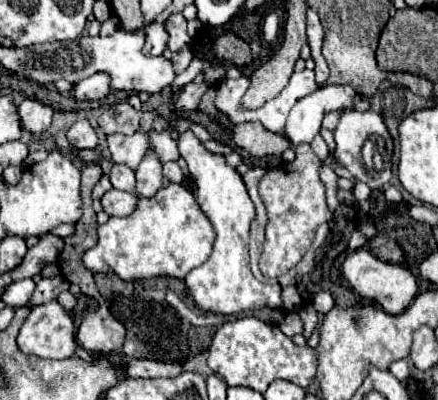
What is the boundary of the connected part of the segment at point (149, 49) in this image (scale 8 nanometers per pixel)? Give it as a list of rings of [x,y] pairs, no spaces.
[[[153,24],[147,28],[147,40],[145,40],[143,52],[147,56],[161,56],[163,50],[167,48],[167,40],[169,40],[169,34],[165,30],[165,24]]]

